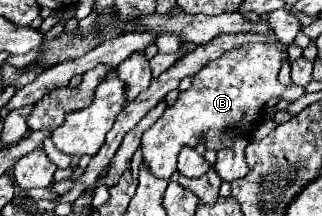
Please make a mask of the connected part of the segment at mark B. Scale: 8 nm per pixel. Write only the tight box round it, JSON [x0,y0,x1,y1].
[140,44,306,180]

